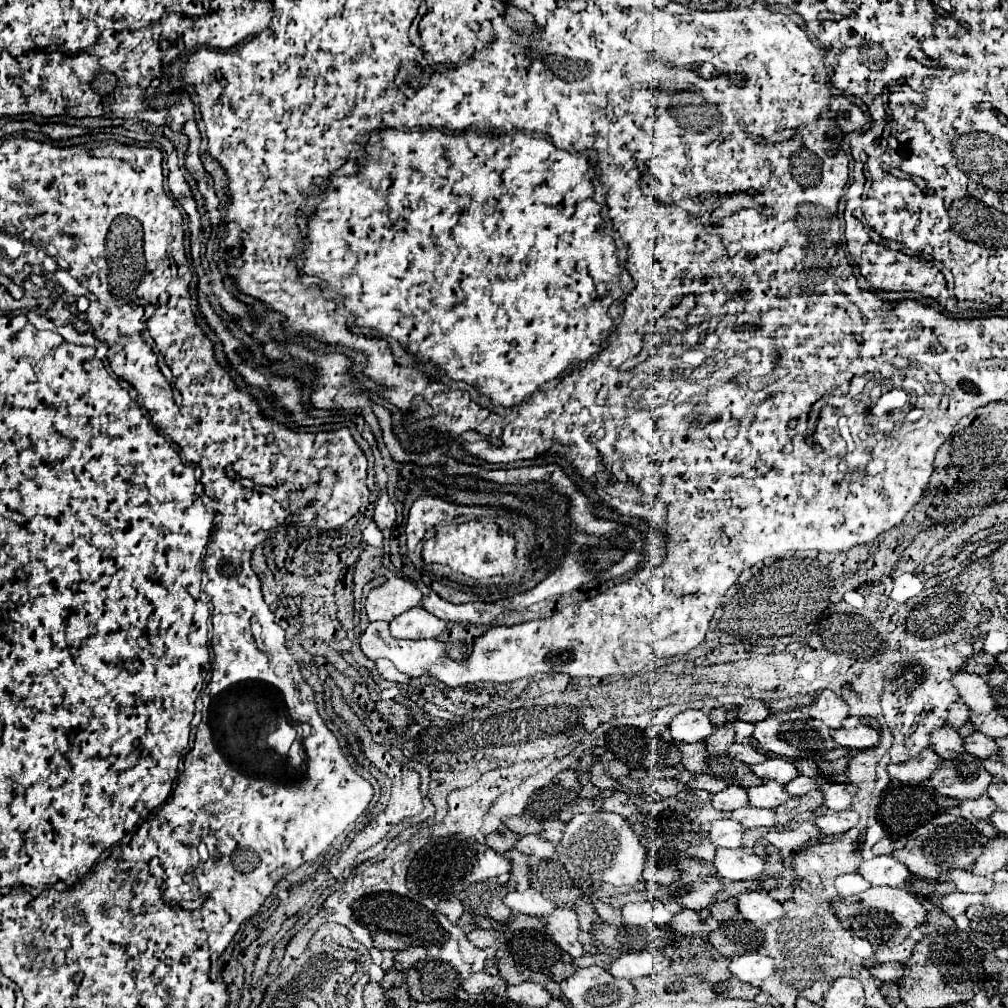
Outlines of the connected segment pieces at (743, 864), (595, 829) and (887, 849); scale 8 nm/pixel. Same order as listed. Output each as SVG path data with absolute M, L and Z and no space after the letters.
M717 848L713 864L725 880L761 880L765 876L765 860L745 848Z
M611 812L577 814L567 822L563 838L555 844L553 860L565 866L567 874L581 886L591 886L593 882L607 882L611 886L631 886L641 880L645 848L641 840L633 834L631 826Z
M887 836L887 838L884 837L883 840L879 840L879 842L877 842L877 844L875 844L872 848L873 854L875 854L875 856L881 856L881 854L891 854L891 852L895 850L894 841L891 842L891 840L893 841L890 836Z

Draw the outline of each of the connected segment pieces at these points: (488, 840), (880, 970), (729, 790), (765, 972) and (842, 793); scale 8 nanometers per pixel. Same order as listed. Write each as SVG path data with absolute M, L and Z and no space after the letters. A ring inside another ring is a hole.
M503 828L503 830L499 830L499 832L487 834L487 836L485 836L485 844L487 844L489 848L493 848L495 852L503 854L503 852L507 852L507 850L511 850L511 848L515 846L517 838L519 838L519 836L517 836L515 832Z
M879 964L879 966L873 966L873 968L869 968L869 974L873 976L873 978L879 978L879 980L883 980L883 982L895 982L901 974L903 974L903 964Z
M727 786L721 792L711 794L711 804L717 810L731 812L731 810L737 810L741 806L747 806L749 798L747 798L745 788L741 788L741 786Z
M743 954L743 956L735 956L729 962L729 972L739 978L741 982L759 986L765 978L769 978L773 974L773 960L769 956L761 956L761 954Z
M825 784L821 786L823 792L823 804L829 810L847 810L851 806L851 800L855 796L853 784Z

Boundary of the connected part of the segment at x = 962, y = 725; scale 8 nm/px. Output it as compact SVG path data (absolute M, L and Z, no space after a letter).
M957 700L957 702L953 702L953 704L949 704L949 714L947 714L947 720L945 720L945 724L949 724L949 726L953 726L961 736L969 736L969 734L973 734L975 730L973 728L969 728L969 710L965 710L965 704L961 702L961 700Z

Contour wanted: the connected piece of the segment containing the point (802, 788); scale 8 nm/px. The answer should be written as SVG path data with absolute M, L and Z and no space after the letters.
M797 776L795 780L787 782L783 788L785 788L791 796L801 796L801 794L817 788L817 780L815 780L815 778L807 778L807 776Z

